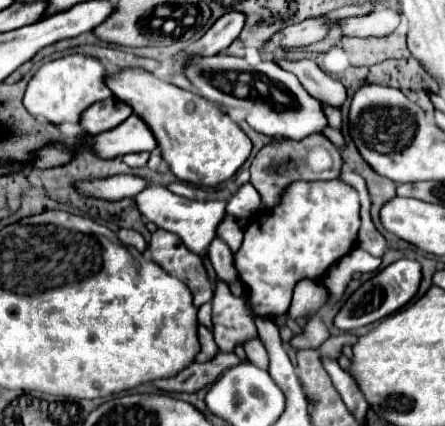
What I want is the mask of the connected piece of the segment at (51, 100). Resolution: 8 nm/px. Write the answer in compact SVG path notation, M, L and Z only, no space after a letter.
M71 53L65 57L53 59L41 65L39 71L31 77L23 103L33 117L43 115L49 123L55 123L55 125L65 121L77 123L81 111L85 111L95 101L103 101L113 95L105 83L107 73L109 73L107 67L97 57L91 57L91 55Z

